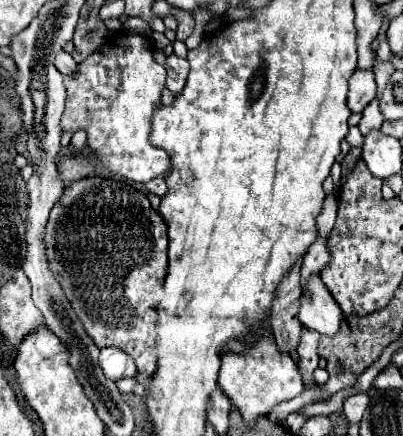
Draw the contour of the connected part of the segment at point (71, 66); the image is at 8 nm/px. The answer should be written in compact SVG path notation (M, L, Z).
M60 51L60 53L56 55L54 65L56 65L56 69L58 69L62 75L74 75L74 73L78 71L78 63L76 63L76 61L72 59L72 55L66 53L66 51Z

